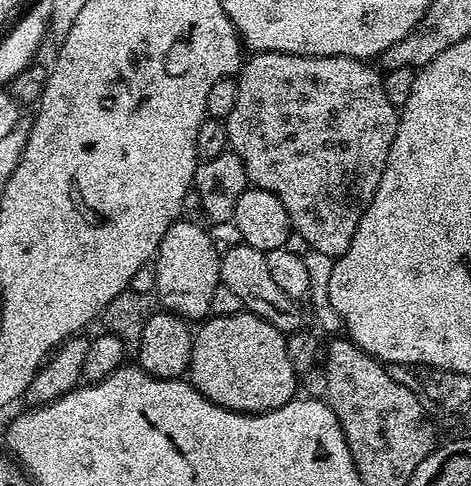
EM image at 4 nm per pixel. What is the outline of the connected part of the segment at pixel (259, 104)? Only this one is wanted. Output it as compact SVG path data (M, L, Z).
M259 52L250 55L244 61L239 75L236 77L237 97L235 110L227 117L229 125L229 148L243 158L245 169L249 175L249 183L254 188L262 188L283 202L283 210L287 210L289 222L294 233L297 232L309 243L308 247L319 254L331 257L341 256L349 249L355 238L355 230L359 230L359 222L365 211L369 209L371 198L375 198L375 190L383 178L383 170L387 166L389 148L397 133L399 110L387 99L387 90L383 90L383 76L376 67L368 68L366 61L352 56L296 56L294 52Z

